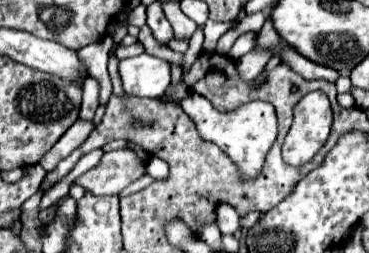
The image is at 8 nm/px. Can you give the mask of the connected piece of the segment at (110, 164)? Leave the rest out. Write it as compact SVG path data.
M127 149L109 151L107 155L103 155L97 167L77 177L75 185L81 185L85 191L95 195L119 195L141 175L145 175L145 167L139 165L135 153Z

